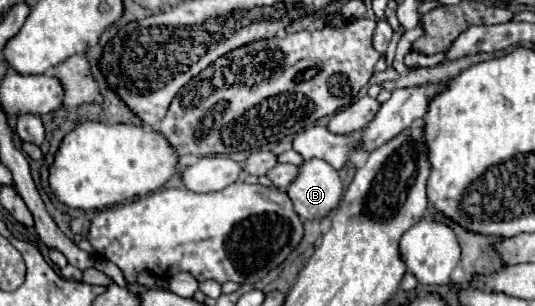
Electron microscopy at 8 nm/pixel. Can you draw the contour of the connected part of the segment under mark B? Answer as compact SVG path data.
M318 158L304 160L298 170L300 174L286 190L296 214L306 220L328 216L342 196L342 180L338 172Z

